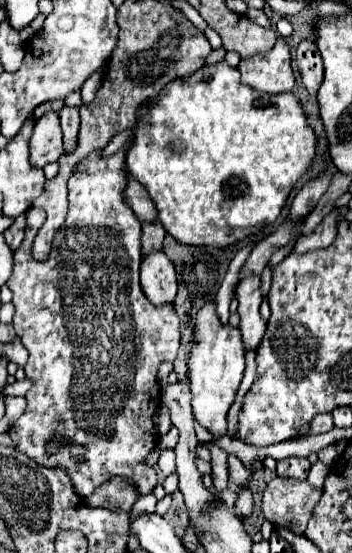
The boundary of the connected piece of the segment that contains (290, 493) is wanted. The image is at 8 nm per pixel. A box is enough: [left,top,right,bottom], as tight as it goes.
[262,476,322,534]

